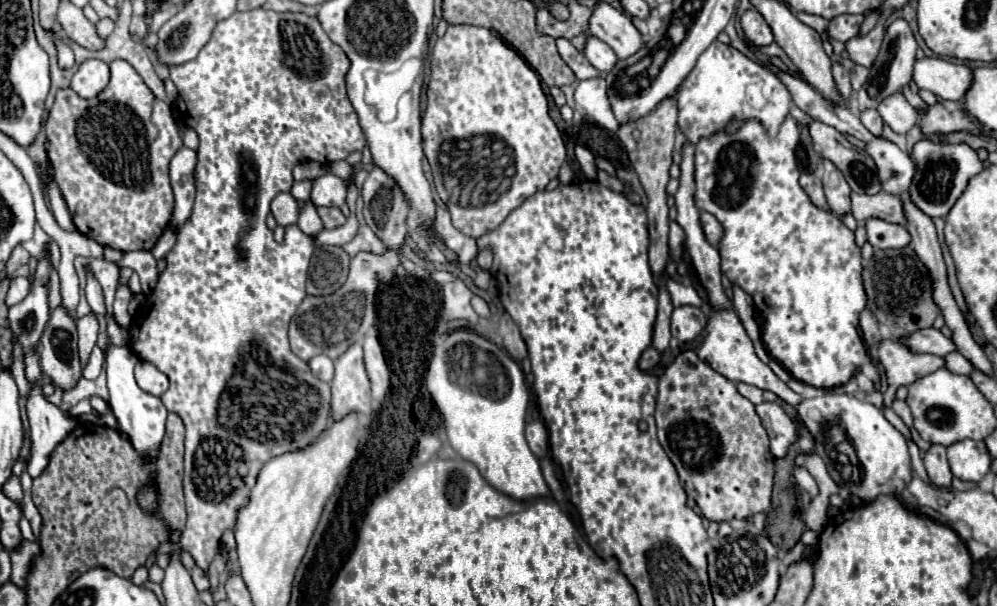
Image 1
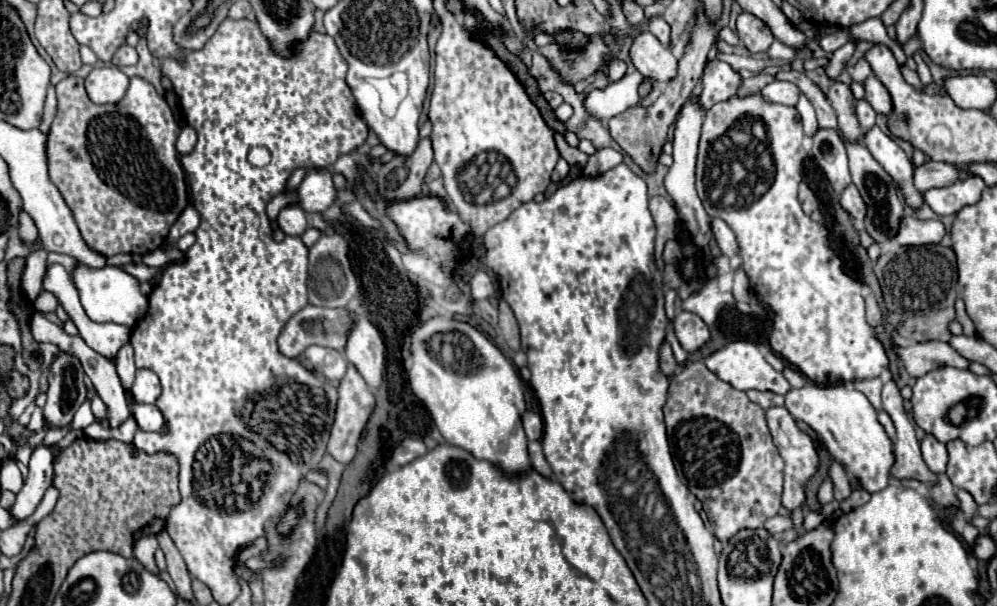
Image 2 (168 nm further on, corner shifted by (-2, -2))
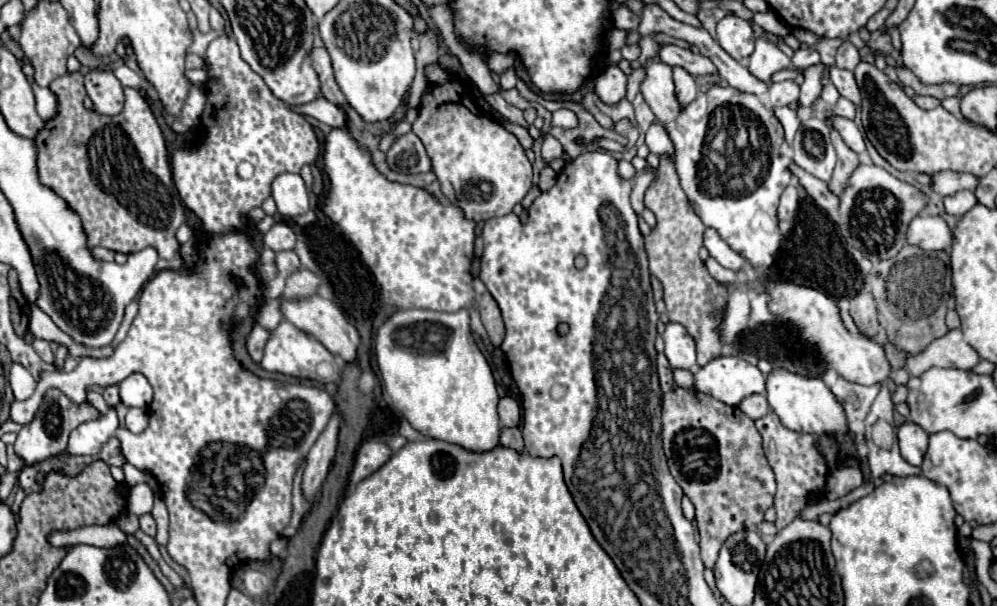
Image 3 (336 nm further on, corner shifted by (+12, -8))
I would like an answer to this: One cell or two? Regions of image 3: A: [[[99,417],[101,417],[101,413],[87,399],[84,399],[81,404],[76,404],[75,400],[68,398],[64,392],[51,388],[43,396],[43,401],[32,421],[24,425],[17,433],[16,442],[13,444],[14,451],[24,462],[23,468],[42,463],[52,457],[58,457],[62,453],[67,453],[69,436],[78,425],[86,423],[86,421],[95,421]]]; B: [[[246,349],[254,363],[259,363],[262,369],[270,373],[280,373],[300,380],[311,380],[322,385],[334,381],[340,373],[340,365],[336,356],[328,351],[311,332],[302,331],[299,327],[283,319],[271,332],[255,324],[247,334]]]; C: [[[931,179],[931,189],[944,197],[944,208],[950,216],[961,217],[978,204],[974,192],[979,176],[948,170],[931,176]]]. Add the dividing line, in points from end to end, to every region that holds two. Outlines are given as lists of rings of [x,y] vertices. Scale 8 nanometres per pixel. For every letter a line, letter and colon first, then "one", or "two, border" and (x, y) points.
A: one
B: two, border (269, 332), (263, 347), (259, 362)
C: two, border (973, 192), (967, 189), (958, 190), (944, 197)

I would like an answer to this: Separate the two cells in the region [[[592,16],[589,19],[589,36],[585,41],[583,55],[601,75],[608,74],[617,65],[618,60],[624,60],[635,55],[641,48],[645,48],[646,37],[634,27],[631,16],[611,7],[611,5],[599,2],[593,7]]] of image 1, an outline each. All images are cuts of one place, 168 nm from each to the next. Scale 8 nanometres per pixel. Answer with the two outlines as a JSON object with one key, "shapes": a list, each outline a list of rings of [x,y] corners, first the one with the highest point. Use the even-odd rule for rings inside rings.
{"shapes":[[[[599,2],[589,19],[589,36],[604,41],[612,48],[618,60],[624,60],[645,48],[646,37],[634,27],[631,16]]],[[[587,36],[583,55],[601,75],[612,72],[618,62],[618,57],[612,48],[594,36]]]]}

